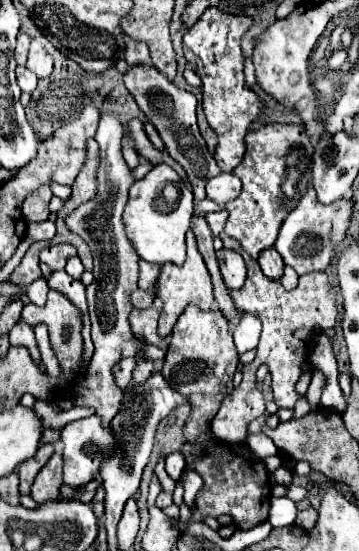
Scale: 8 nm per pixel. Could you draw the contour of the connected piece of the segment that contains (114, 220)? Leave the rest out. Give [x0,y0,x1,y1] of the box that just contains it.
[66,114,138,426]

